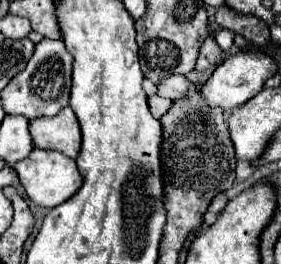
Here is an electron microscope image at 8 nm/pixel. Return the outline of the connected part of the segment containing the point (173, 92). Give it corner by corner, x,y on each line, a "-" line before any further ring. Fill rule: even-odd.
169,75
169,77
165,77
163,81
157,83
157,95
175,101
181,95
185,95
185,91
189,89
189,85
191,85
191,81
185,79
183,75

